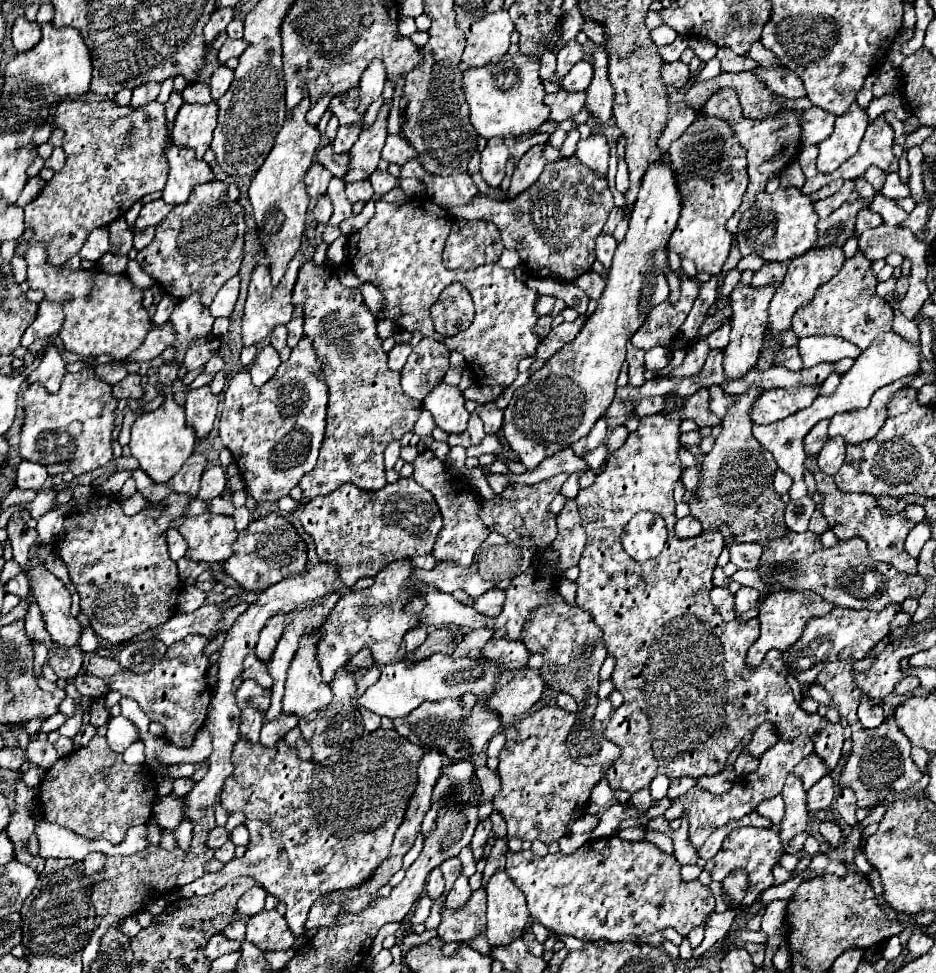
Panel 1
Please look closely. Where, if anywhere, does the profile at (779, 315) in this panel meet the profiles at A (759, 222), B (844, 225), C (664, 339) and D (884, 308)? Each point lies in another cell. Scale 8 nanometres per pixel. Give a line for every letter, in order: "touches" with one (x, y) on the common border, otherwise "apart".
A: touches (801, 255)
B: touches (829, 245)
C: apart
D: touches (814, 293)

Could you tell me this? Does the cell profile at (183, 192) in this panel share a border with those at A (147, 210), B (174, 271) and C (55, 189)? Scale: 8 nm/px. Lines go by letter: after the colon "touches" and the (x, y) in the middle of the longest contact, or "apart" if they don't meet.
A: touches (166, 203)
B: touches (191, 192)
C: touches (167, 160)

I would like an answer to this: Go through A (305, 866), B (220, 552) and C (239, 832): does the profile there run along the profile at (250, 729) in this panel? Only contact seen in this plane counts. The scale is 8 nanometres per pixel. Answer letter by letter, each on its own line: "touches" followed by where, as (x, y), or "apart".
A: touches (248, 741)
B: apart
C: apart

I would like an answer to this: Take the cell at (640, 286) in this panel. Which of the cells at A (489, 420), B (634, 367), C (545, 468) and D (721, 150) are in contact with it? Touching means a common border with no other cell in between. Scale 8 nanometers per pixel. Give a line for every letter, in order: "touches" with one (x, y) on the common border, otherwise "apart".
A: touches (502, 419)
B: touches (626, 349)
C: touches (549, 456)
D: touches (681, 199)

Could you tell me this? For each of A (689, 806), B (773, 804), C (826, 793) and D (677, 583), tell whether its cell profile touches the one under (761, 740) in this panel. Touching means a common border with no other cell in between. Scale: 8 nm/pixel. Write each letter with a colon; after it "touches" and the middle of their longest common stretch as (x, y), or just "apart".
A: touches (767, 748)
B: apart
C: apart
D: touches (772, 724)

